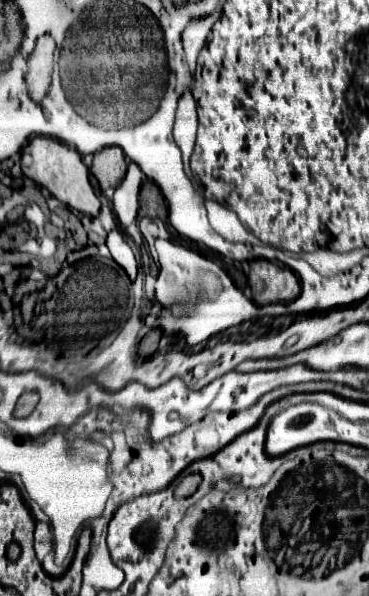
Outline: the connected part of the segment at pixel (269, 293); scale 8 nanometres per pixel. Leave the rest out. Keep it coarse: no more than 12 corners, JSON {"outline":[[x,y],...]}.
{"outline":[[251,261],[257,305],[293,301],[301,291],[289,267]]}

